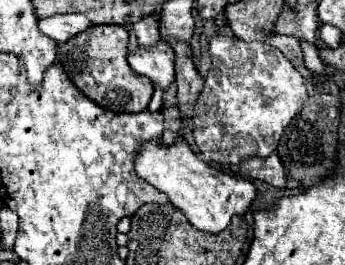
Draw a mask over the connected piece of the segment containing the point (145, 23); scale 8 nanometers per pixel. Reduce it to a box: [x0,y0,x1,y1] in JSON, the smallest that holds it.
[132,16,160,48]

